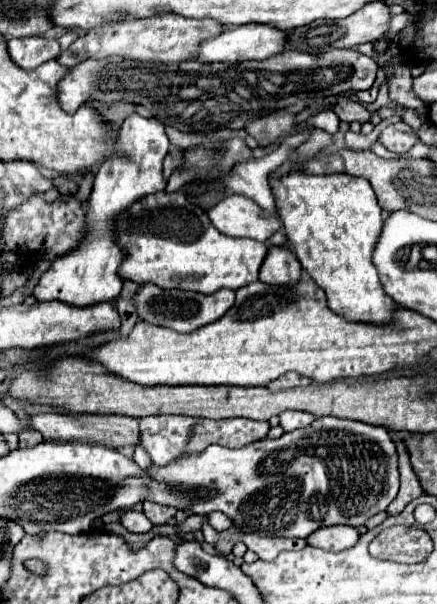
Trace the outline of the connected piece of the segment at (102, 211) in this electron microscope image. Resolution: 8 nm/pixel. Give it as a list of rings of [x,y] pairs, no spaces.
[[[137,112],[131,114],[119,132],[117,154],[119,160],[107,160],[101,164],[93,190],[89,196],[89,210],[85,214],[85,234],[81,242],[53,260],[51,268],[43,272],[39,278],[33,296],[37,300],[67,300],[67,304],[99,304],[111,302],[121,294],[123,280],[119,276],[119,268],[123,262],[123,248],[115,238],[115,222],[117,218],[137,200],[147,194],[155,194],[165,190],[163,180],[163,160],[169,154],[169,138],[165,134],[165,126],[157,118],[145,118]]]

